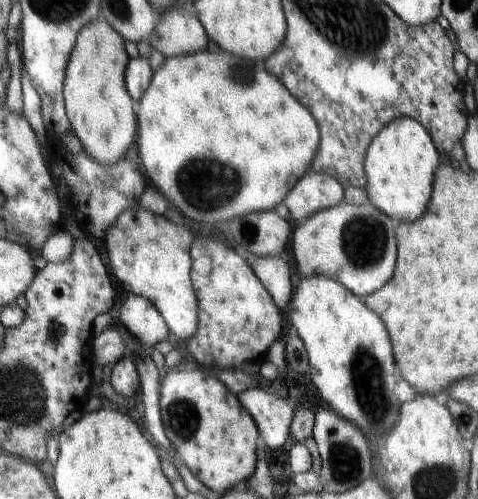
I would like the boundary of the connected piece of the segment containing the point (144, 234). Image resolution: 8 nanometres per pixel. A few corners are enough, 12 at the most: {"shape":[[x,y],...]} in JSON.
{"shape":[[141,205],[103,232],[128,293],[182,342],[199,330],[190,228]]}

